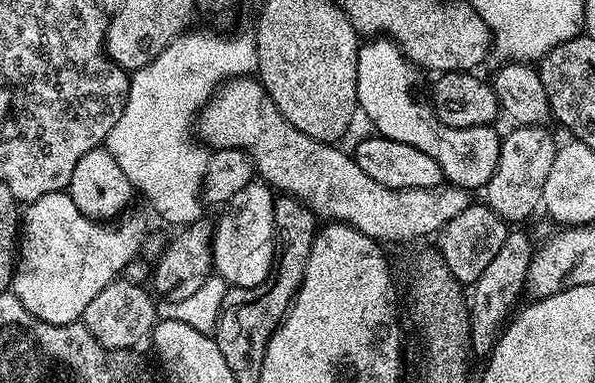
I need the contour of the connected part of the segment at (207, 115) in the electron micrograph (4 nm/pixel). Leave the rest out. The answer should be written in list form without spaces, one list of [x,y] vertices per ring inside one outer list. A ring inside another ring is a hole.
[[[245,74],[234,75],[232,80],[226,80],[210,95],[209,100],[202,107],[195,120],[196,131],[201,131],[200,139],[210,149],[240,148],[248,154],[256,175],[278,193],[294,196],[302,200],[313,215],[325,222],[350,224],[355,230],[367,234],[367,238],[378,242],[390,240],[395,244],[399,240],[421,240],[424,236],[432,237],[440,233],[451,218],[463,214],[471,203],[471,192],[468,188],[454,188],[442,186],[440,188],[388,188],[375,178],[371,178],[363,170],[359,170],[356,159],[345,152],[340,152],[333,144],[323,144],[319,140],[312,140],[307,134],[295,130],[287,118],[271,102],[267,90],[260,80],[250,78]]]

